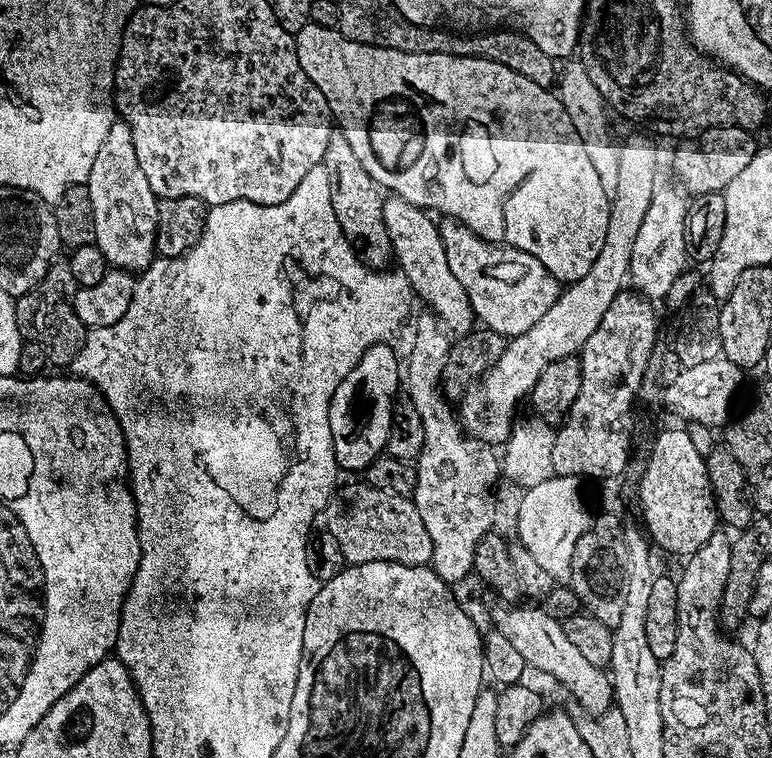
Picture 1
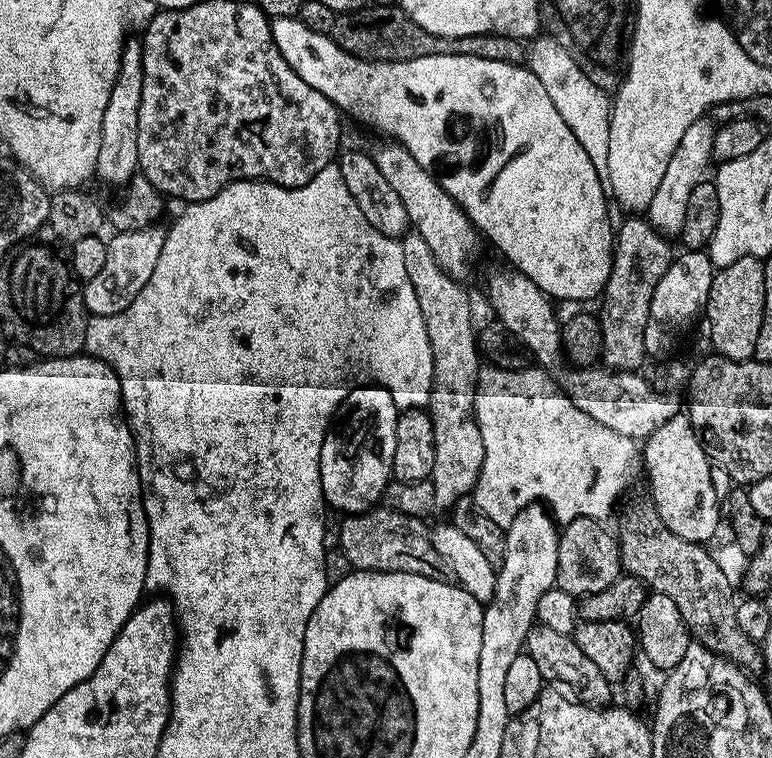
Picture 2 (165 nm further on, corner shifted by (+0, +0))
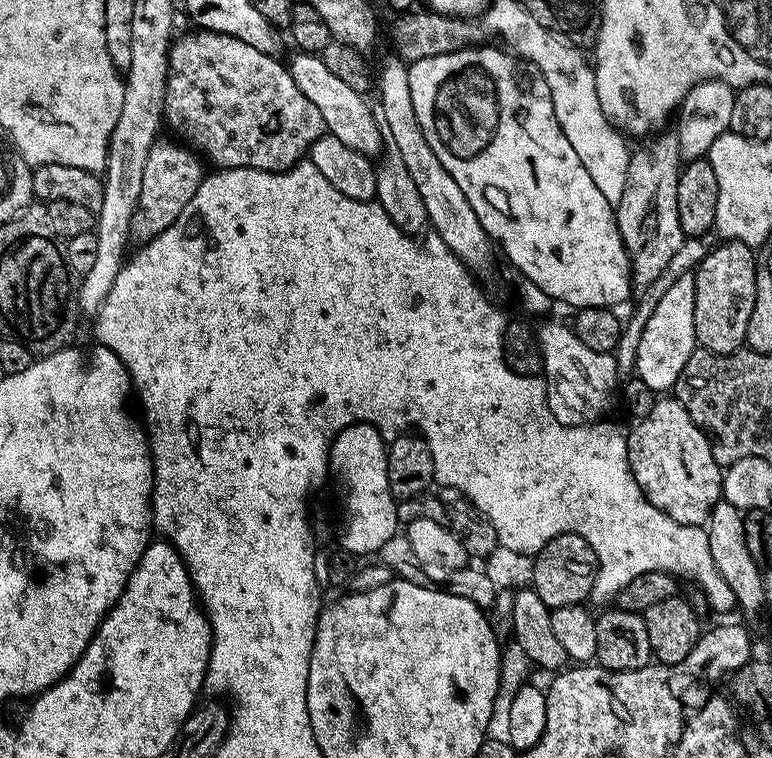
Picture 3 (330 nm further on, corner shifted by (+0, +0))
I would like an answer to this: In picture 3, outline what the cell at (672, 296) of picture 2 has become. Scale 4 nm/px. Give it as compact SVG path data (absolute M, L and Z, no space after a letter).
M677 275L676 281L672 283L672 288L662 294L660 304L654 306L652 320L669 320L672 325L669 326L669 336L651 336L645 334L641 337L640 343L634 348L636 353L636 376L646 386L656 394L664 394L669 390L675 389L680 383L680 375L690 362L692 353L697 347L696 338L692 323L694 322L694 302L696 301L696 281L691 275Z

